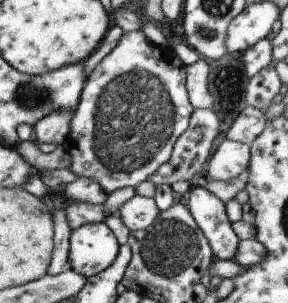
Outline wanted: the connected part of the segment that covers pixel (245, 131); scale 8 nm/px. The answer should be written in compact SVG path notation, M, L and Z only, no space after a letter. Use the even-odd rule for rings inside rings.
M248 106L227 133L227 139L252 145L267 126L266 114L260 108Z

